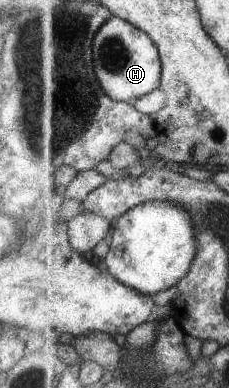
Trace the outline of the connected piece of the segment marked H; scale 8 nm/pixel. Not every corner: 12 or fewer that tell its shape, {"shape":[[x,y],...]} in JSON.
{"shape":[[112,16],[96,34],[104,91],[131,102],[162,85],[159,47]]}

